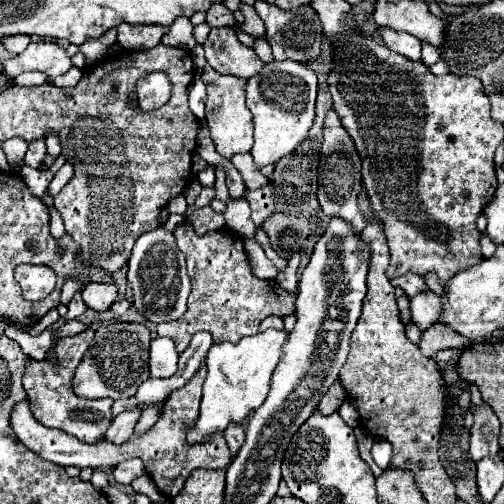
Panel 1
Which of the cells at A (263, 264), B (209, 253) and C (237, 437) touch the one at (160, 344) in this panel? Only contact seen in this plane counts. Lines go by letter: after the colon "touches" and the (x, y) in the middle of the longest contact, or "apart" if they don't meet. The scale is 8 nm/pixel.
A: apart
B: touches (171, 340)
C: apart

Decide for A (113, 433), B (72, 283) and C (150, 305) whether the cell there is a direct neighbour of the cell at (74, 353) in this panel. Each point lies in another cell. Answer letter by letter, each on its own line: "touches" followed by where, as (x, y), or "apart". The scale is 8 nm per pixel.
A: touches (108, 426)
B: apart
C: apart

